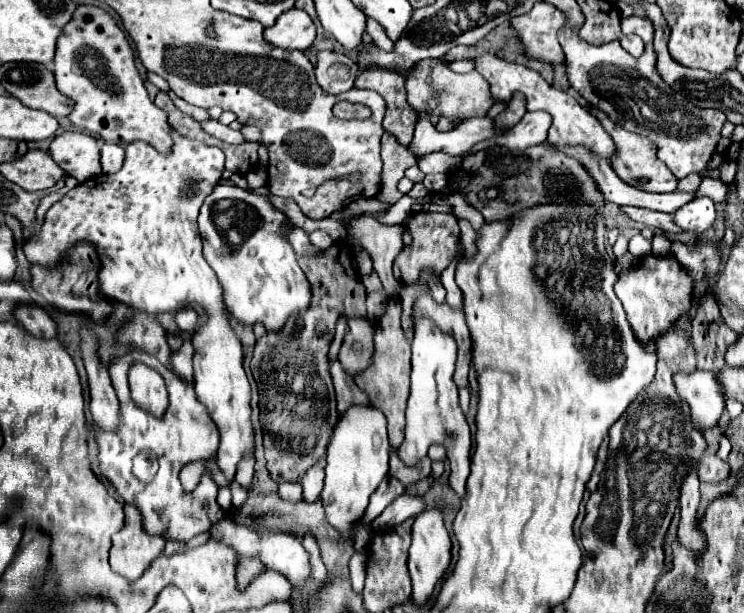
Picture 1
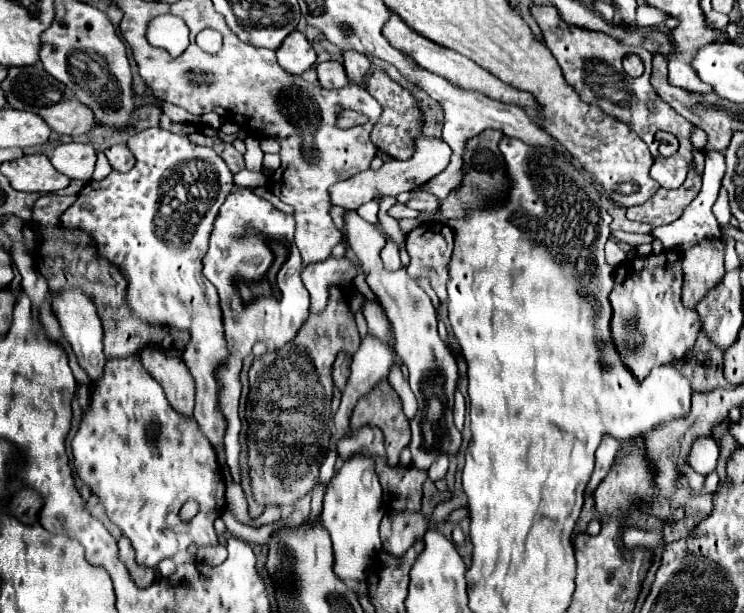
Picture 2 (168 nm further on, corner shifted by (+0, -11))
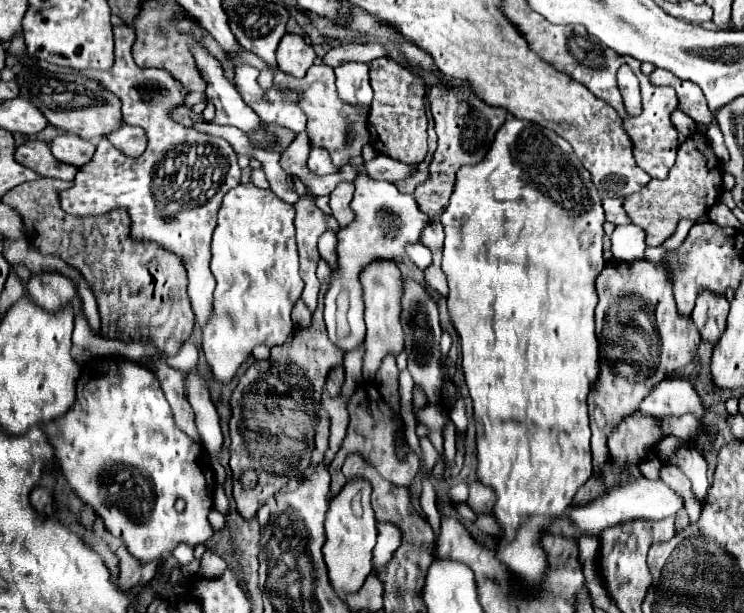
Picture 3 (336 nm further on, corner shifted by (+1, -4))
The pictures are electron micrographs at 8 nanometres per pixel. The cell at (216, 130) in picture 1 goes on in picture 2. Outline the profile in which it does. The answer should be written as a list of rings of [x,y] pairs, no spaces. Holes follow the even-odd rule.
[[[249,136],[245,140],[247,150],[245,150],[245,165],[248,170],[260,171],[261,162],[263,162],[263,152],[259,148],[259,140],[255,136]]]

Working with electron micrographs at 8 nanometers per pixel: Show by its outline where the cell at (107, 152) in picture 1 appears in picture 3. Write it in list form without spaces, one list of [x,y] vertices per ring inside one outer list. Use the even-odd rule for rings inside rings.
[[[122,125],[118,131],[108,135],[110,143],[124,151],[130,157],[138,157],[146,149],[146,133],[142,127],[132,127],[132,125]]]

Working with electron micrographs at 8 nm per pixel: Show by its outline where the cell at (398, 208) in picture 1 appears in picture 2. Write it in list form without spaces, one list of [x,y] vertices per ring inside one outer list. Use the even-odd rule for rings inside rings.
[[[349,212],[345,216],[345,236],[349,240],[349,246],[361,260],[361,266],[367,274],[367,284],[377,296],[377,300],[383,304],[393,330],[395,330],[395,354],[407,364],[409,368],[409,386],[417,398],[417,414],[409,422],[411,426],[411,458],[413,466],[417,468],[417,454],[427,454],[427,446],[437,446],[439,436],[447,436],[447,442],[461,438],[461,432],[453,424],[453,394],[457,390],[457,364],[453,354],[449,352],[447,344],[437,334],[437,314],[429,300],[429,296],[417,286],[417,280],[407,276],[405,268],[397,272],[389,272],[383,268],[383,262],[379,258],[379,252],[385,244],[385,234],[373,226],[367,224],[363,218],[357,216],[357,212]],[[419,426],[429,426],[425,430],[419,430]]]

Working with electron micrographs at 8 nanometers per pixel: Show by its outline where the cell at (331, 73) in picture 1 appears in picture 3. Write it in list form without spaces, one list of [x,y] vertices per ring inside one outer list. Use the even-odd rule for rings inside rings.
[[[368,42],[368,43],[346,43],[330,49],[326,55],[324,55],[324,63],[330,65],[330,67],[338,67],[342,63],[348,63],[348,61],[360,61],[360,63],[370,63],[378,57],[386,57],[388,51],[384,45],[380,43]]]

